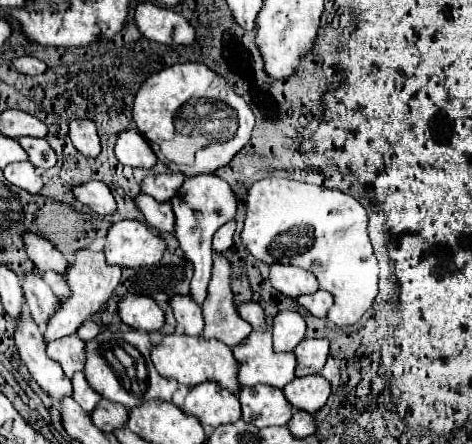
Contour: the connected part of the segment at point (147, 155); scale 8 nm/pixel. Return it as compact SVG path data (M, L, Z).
M125 130L119 134L115 154L121 164L131 168L153 168L157 164L157 156L149 142L137 130Z

